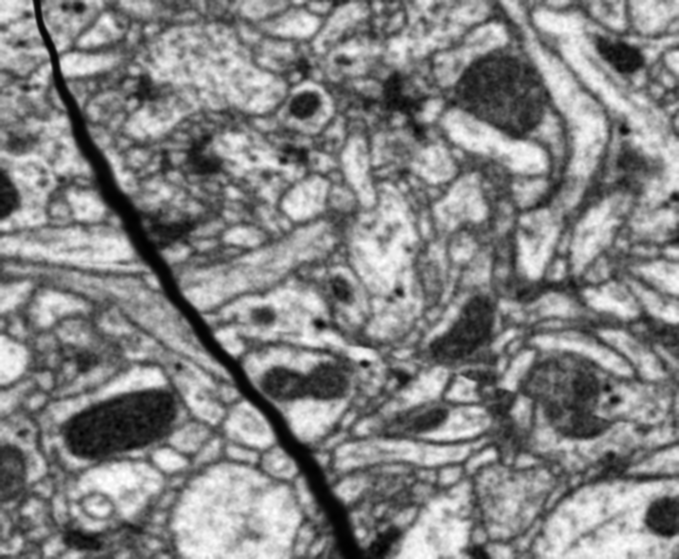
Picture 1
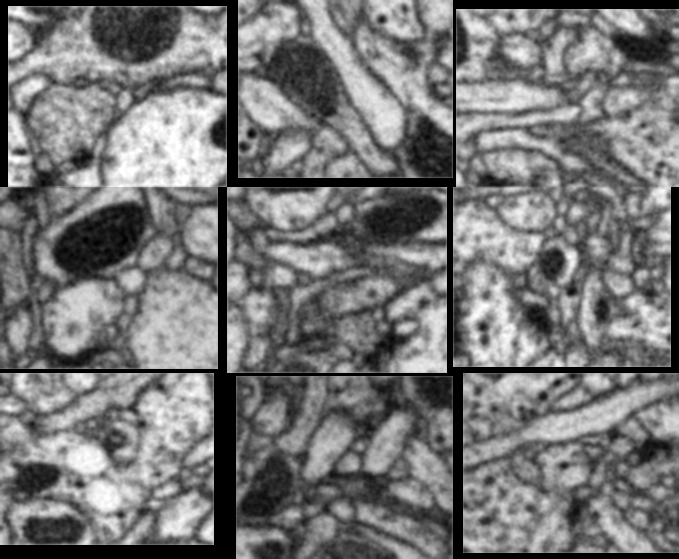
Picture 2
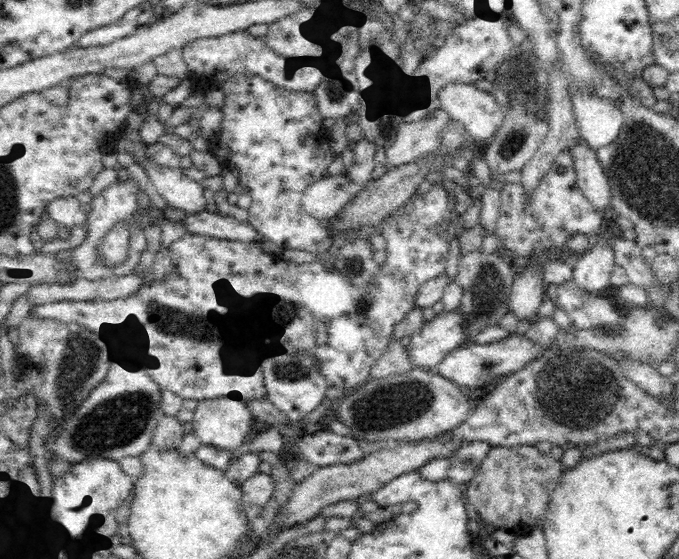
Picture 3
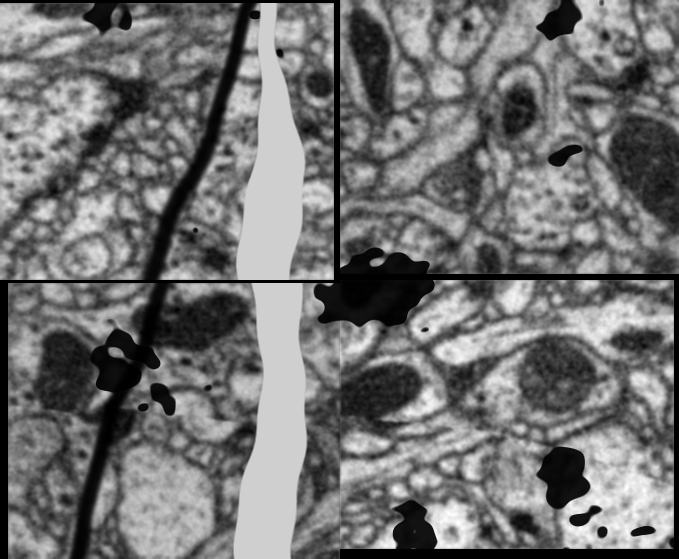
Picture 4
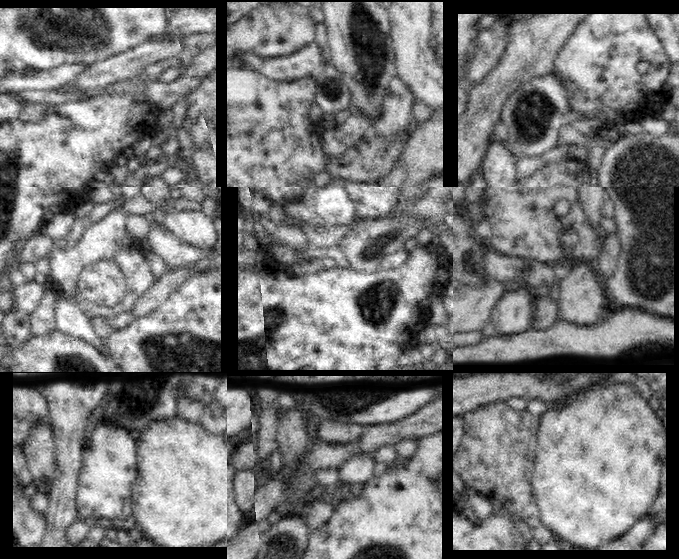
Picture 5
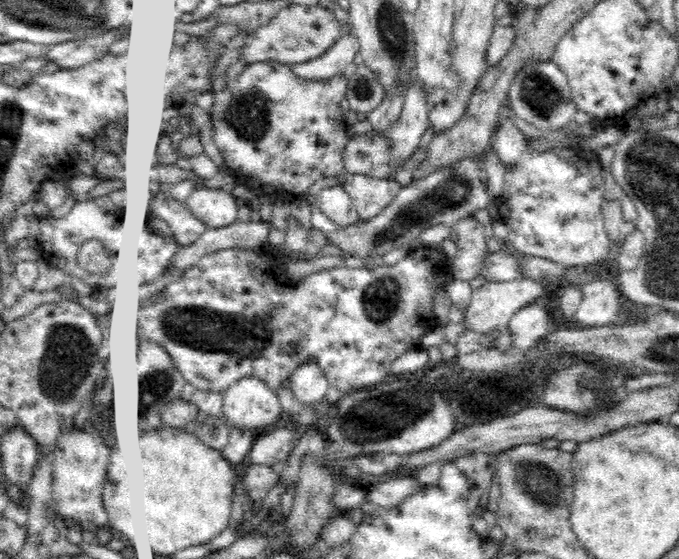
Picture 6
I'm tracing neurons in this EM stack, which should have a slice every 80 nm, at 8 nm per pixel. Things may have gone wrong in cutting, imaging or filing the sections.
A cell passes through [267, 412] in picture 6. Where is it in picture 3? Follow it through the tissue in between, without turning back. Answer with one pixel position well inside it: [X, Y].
[223, 424]

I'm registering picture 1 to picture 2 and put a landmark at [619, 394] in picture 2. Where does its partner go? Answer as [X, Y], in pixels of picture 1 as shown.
[131, 38]

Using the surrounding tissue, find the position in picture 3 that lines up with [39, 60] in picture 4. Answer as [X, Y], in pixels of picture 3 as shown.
[63, 58]

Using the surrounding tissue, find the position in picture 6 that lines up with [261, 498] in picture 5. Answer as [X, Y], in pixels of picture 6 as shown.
[278, 519]

